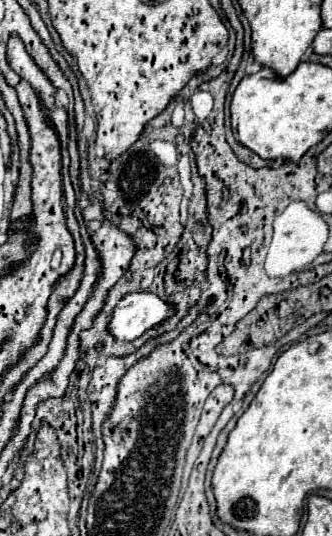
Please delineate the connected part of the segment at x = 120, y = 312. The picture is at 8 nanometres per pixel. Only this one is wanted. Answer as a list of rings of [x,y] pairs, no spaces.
[[[131,293],[125,295],[125,299],[121,299],[121,303],[115,307],[109,321],[109,333],[115,339],[133,341],[141,337],[145,331],[161,325],[175,313],[175,305],[163,301],[155,293]]]

